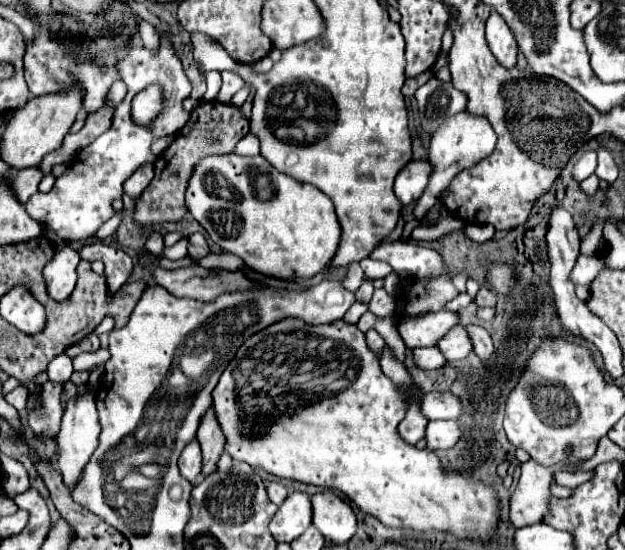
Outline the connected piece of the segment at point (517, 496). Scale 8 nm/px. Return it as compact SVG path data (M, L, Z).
M529 459L521 465L521 479L511 495L511 507L509 507L509 519L511 523L519 527L527 527L533 523L541 523L543 517L549 513L551 503L551 477L553 471L539 465L537 461Z

